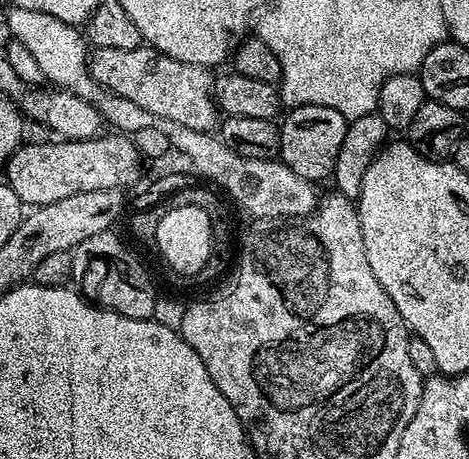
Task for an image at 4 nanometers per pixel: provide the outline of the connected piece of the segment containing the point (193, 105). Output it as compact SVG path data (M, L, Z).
M149 44L136 48L99 46L89 55L89 72L111 94L130 100L157 117L176 120L186 128L209 131L210 125L219 121L220 111L214 100L215 75L205 66L181 62Z

